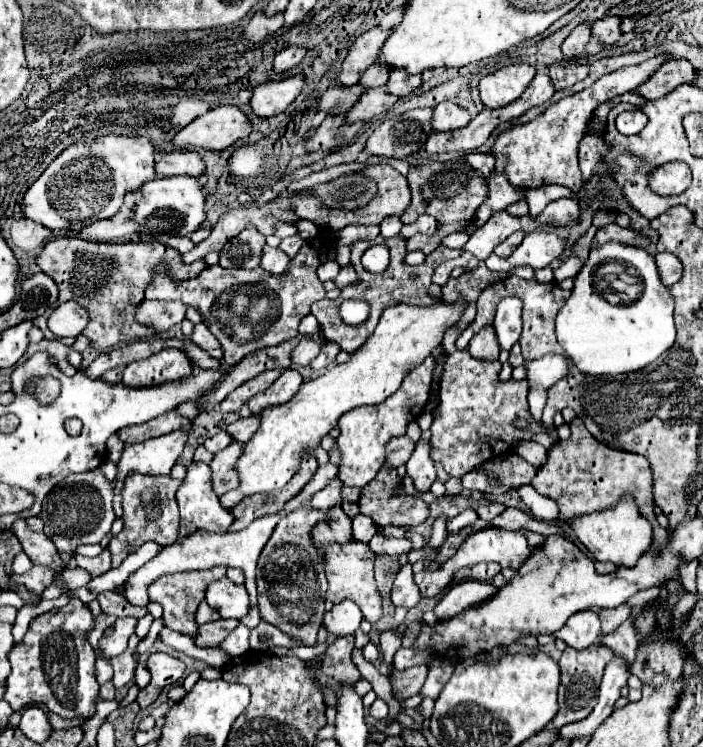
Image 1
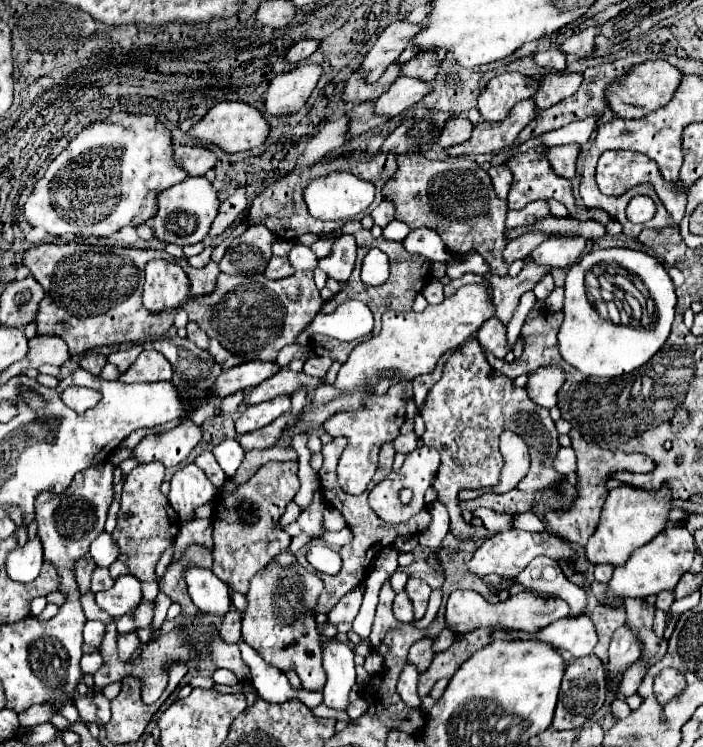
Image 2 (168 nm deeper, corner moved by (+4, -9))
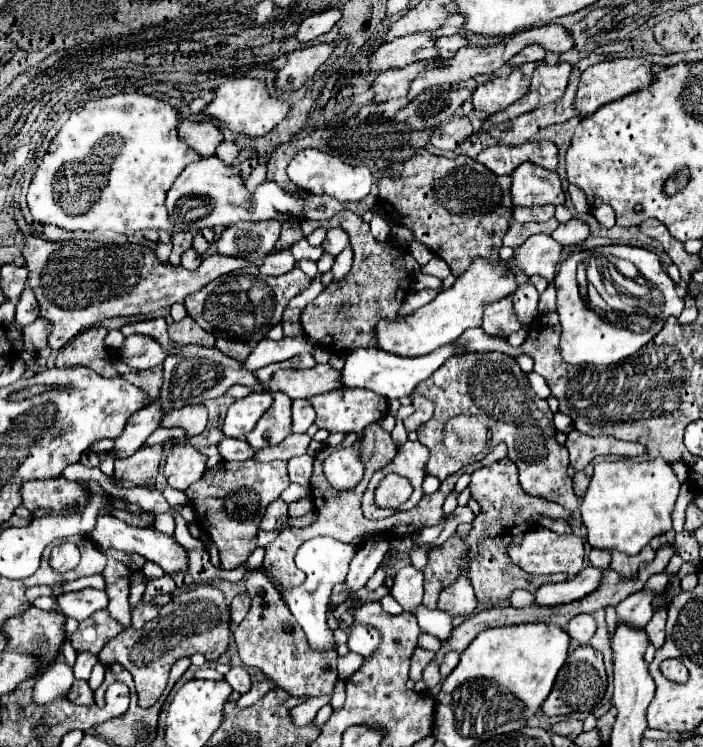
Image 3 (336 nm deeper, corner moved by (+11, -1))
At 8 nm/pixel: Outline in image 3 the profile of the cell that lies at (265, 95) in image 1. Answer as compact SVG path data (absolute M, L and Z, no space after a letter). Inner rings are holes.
M320 43L320 45L308 47L308 49L290 53L288 63L278 71L276 87L284 89L284 91L302 87L308 79L312 79L316 69L332 55L334 47L336 47L336 43Z

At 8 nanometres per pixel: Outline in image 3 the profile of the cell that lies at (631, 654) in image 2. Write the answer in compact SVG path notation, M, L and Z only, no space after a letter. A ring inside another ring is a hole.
M638 591L632 593L628 599L624 599L618 607L618 619L622 619L624 623L630 623L632 627L640 627L644 629L646 623L652 617L652 599L654 599L654 591Z

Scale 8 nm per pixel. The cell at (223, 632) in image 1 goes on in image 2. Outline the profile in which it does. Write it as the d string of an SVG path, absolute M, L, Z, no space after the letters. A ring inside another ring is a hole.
M231 609L227 615L225 615L225 619L223 619L223 623L221 623L221 639L225 641L225 643L237 643L239 641L239 633L241 633L241 615L235 611L235 609Z

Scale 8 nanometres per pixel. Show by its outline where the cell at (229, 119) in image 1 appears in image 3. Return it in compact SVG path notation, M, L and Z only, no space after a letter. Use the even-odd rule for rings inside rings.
M238 77L238 79L228 79L226 83L222 83L216 89L216 97L204 109L204 115L224 121L234 135L246 133L252 137L262 137L268 131L272 131L288 115L288 111L290 111L290 103L282 97L270 95L266 81L250 79L250 77Z

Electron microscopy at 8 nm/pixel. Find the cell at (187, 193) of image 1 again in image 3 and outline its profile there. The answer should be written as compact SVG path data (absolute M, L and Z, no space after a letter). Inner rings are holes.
M206 157L192 165L188 165L182 175L176 179L172 189L166 197L166 207L170 213L170 221L182 231L200 231L200 229L214 229L214 227L230 227L240 221L304 221L304 199L308 191L288 191L280 187L276 181L264 179L254 195L246 189L246 181L240 173L234 173L230 165L224 165L218 157Z

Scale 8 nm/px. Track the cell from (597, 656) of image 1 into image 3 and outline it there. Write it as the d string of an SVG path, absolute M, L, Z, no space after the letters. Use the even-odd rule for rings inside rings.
M590 645L578 647L568 655L564 667L560 669L552 693L542 703L542 711L546 715L570 715L570 713L578 713L578 711L580 713L592 711L604 697L606 685L608 685L608 681L606 681L606 669L602 663L602 653Z

